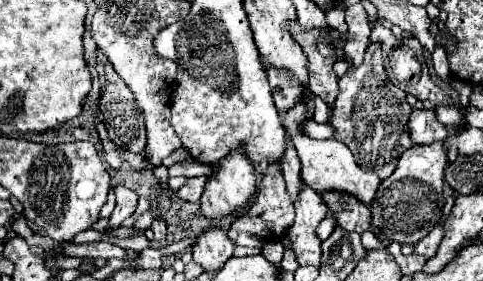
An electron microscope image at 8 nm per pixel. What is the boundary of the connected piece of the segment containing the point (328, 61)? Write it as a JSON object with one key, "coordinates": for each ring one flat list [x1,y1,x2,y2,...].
{"coordinates":[[292,23,290,29,294,33,294,39,300,43,300,47,304,49,304,53,308,57,308,71,310,71,308,87,310,87,310,91,316,93,318,97,322,97,328,105,332,105,338,95,338,77,332,71,336,57,322,57,314,45,314,39,320,35,324,35,326,41,330,41,328,29,302,31,302,27,298,23]]}

